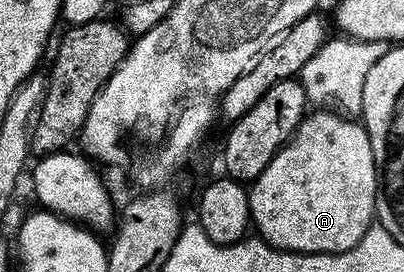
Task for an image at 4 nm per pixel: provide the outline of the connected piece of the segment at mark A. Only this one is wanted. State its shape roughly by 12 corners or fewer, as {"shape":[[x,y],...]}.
{"shape":[[311,111],[248,188],[257,235],[347,252],[376,220],[366,129]]}

